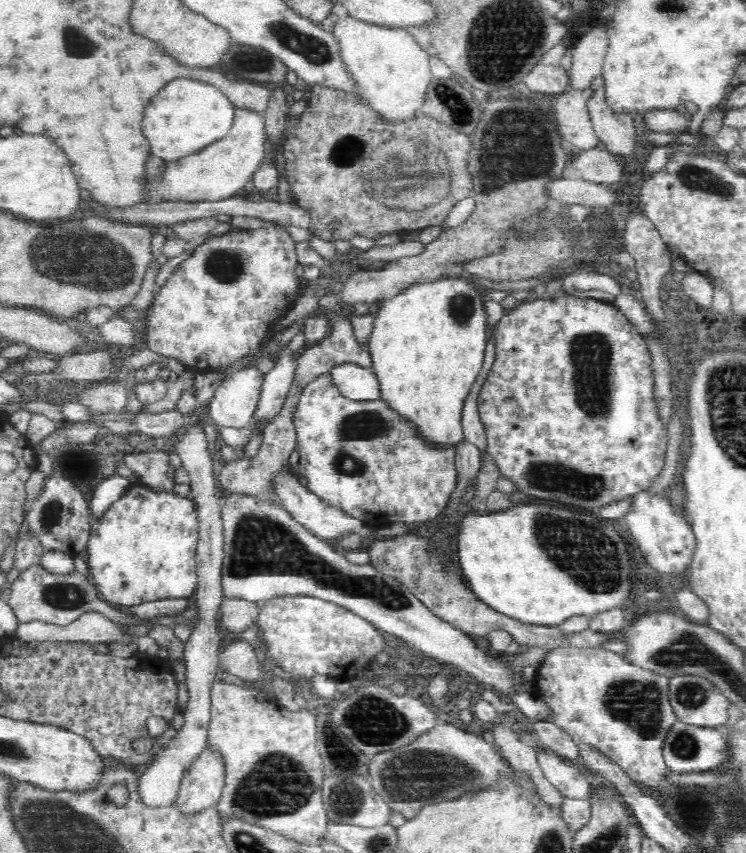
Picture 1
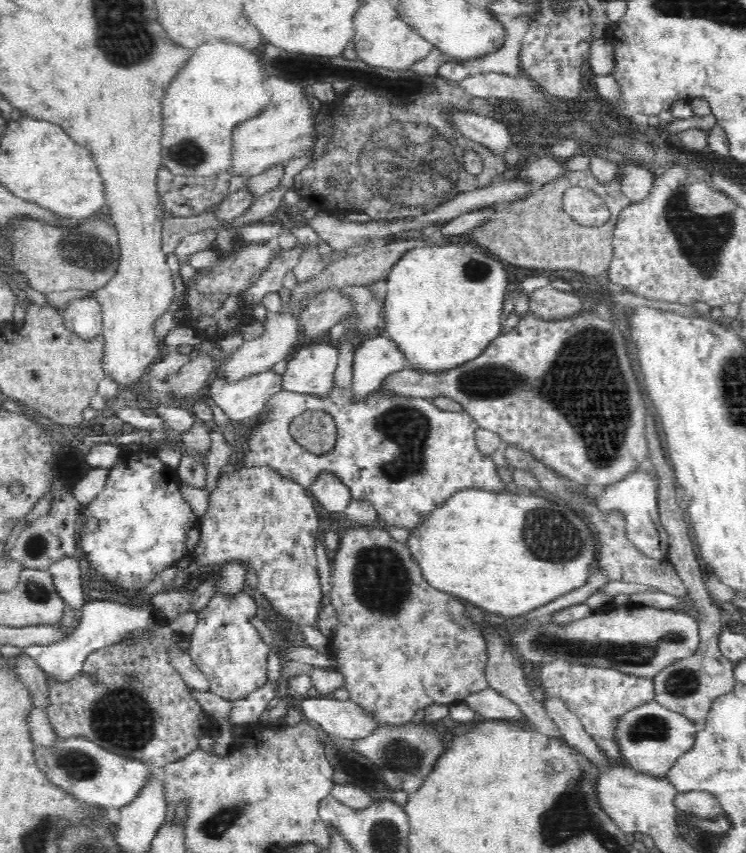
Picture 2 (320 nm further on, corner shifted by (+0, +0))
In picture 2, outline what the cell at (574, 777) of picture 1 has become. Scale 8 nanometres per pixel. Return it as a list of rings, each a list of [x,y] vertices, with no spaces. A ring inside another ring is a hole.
[[[488,687],[480,692],[470,693],[462,702],[477,712],[482,720],[516,725],[516,728],[528,729],[528,732],[534,729],[523,710],[493,688]]]

